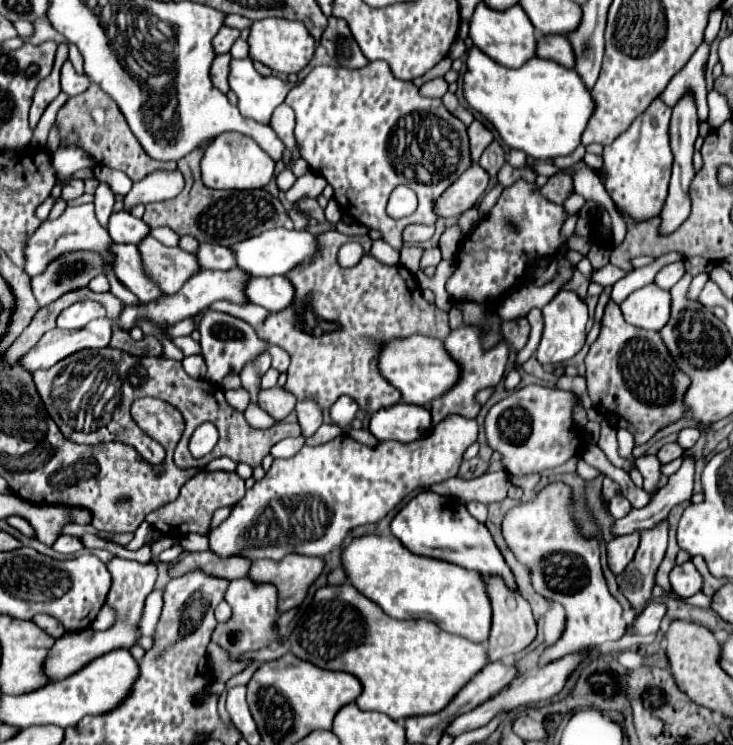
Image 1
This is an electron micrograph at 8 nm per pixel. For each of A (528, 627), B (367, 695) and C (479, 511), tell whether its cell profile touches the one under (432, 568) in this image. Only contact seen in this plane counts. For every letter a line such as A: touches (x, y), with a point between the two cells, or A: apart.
A: touches (491, 607)
B: touches (411, 618)
C: apart

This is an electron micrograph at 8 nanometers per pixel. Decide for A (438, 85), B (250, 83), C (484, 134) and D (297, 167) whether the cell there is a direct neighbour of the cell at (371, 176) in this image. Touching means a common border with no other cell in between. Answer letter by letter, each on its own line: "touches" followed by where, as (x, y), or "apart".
A: touches (428, 96)
B: touches (291, 89)
C: touches (469, 144)
D: touches (307, 162)

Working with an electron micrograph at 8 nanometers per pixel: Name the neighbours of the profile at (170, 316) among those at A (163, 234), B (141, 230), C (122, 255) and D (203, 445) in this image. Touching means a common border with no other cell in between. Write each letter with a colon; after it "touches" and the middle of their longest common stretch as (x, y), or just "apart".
A: apart
B: apart
C: touches (155, 301)
D: apart

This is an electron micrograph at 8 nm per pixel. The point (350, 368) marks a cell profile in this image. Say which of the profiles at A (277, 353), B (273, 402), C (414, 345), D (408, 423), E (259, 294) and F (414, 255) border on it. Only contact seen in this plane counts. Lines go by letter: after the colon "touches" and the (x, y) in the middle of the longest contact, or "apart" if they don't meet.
A: touches (285, 351)
B: touches (290, 393)
C: touches (389, 342)
D: touches (385, 408)
E: touches (293, 298)
F: touches (407, 268)

